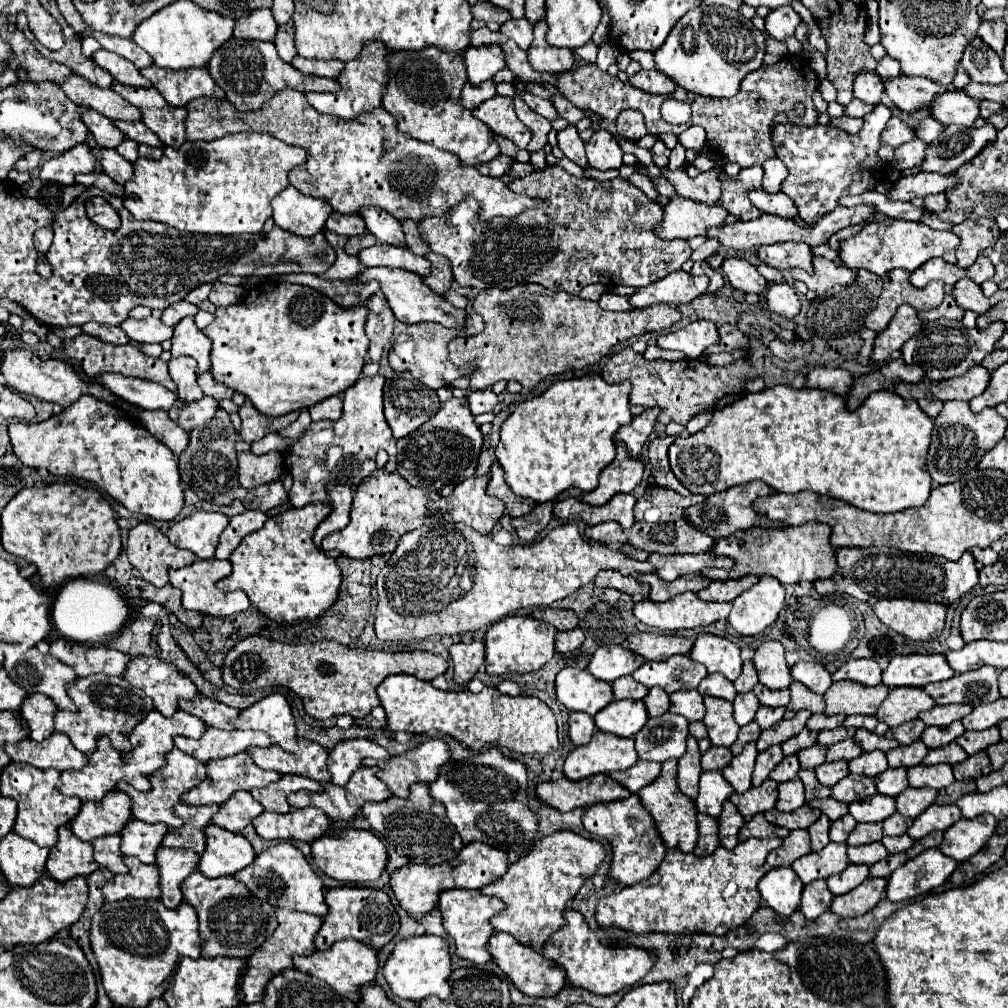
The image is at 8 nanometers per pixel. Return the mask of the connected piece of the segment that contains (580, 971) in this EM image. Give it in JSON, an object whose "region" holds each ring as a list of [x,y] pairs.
{"region":[[[565,910],[563,918],[567,920],[543,946],[541,954],[553,962],[557,962],[565,974],[567,984],[585,988],[593,994],[615,994],[625,986],[633,986],[651,970],[651,952],[643,952],[639,948],[609,948],[597,940],[597,936],[589,930],[585,918],[577,910]]]}

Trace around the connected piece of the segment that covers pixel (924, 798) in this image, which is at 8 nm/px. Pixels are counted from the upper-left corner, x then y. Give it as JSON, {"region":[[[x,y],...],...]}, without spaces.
{"region":[[[907,788],[903,790],[897,800],[897,812],[909,818],[917,818],[921,812],[925,812],[937,798],[935,788]]]}

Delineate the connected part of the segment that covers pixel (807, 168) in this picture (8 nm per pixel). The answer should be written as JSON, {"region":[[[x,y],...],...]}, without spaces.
{"region":[[[877,104],[871,114],[865,116],[863,130],[857,134],[847,134],[831,124],[799,128],[793,124],[777,124],[773,128],[773,144],[777,158],[789,170],[789,176],[781,184],[781,190],[795,202],[799,218],[807,226],[815,226],[819,218],[833,212],[839,206],[843,194],[863,194],[875,190],[883,180],[883,168],[887,162],[877,154],[883,146],[881,132],[891,118],[891,110],[883,104]]]}

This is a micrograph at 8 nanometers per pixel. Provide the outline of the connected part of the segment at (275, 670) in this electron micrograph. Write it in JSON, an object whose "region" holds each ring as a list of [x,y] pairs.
{"region":[[[249,636],[237,642],[223,666],[223,682],[239,692],[251,692],[263,686],[285,686],[293,690],[305,704],[309,716],[325,720],[339,714],[353,718],[367,716],[375,706],[375,688],[389,674],[407,672],[419,680],[433,680],[445,674],[447,660],[433,652],[381,652],[365,648],[349,648],[333,640],[315,644],[283,644],[263,636]]]}

